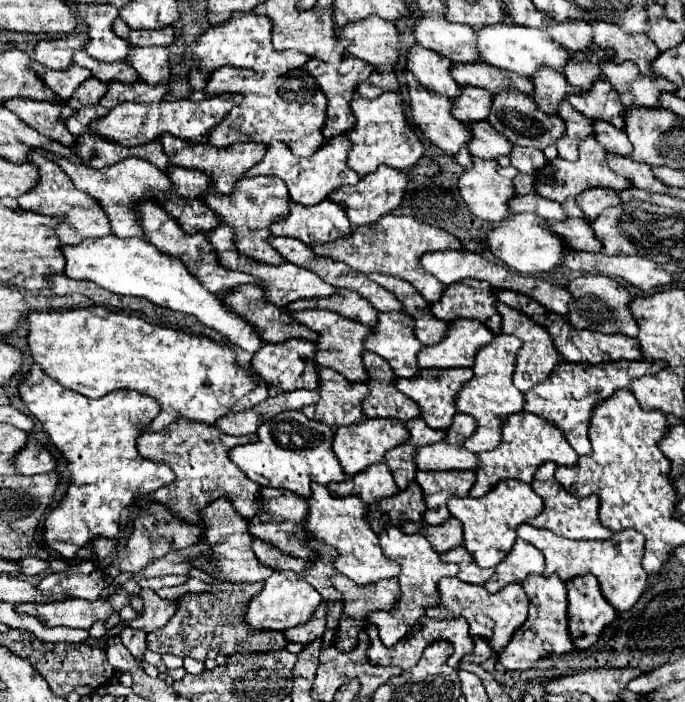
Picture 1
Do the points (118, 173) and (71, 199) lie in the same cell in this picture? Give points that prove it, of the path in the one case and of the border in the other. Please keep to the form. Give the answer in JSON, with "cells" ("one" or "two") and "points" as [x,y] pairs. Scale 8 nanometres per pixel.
{"cells":"two","points":[[56,163],[63,172],[67,173],[67,176],[73,181],[73,186],[77,190],[97,200],[108,216],[109,224]]}

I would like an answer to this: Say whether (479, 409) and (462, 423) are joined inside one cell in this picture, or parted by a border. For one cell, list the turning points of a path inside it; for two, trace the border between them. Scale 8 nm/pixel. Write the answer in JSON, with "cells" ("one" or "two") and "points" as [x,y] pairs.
{"cells":"two","points":[[457,412],[469,414],[469,416],[476,420],[475,431],[464,441],[464,445],[469,452],[474,452],[477,455]]}

